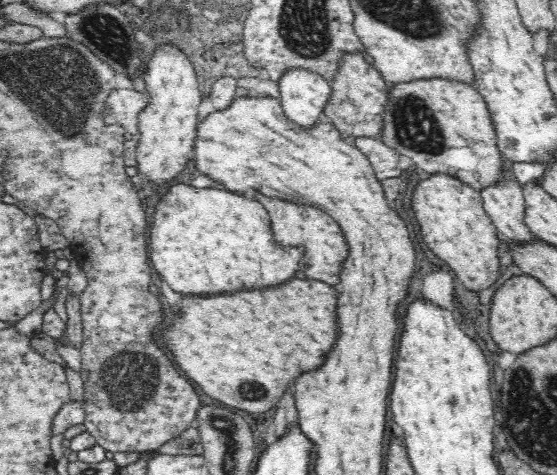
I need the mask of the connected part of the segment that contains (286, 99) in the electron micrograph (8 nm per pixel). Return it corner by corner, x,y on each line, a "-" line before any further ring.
293,67
281,75
278,85
285,116
301,128
313,128
331,96
329,81
315,71

